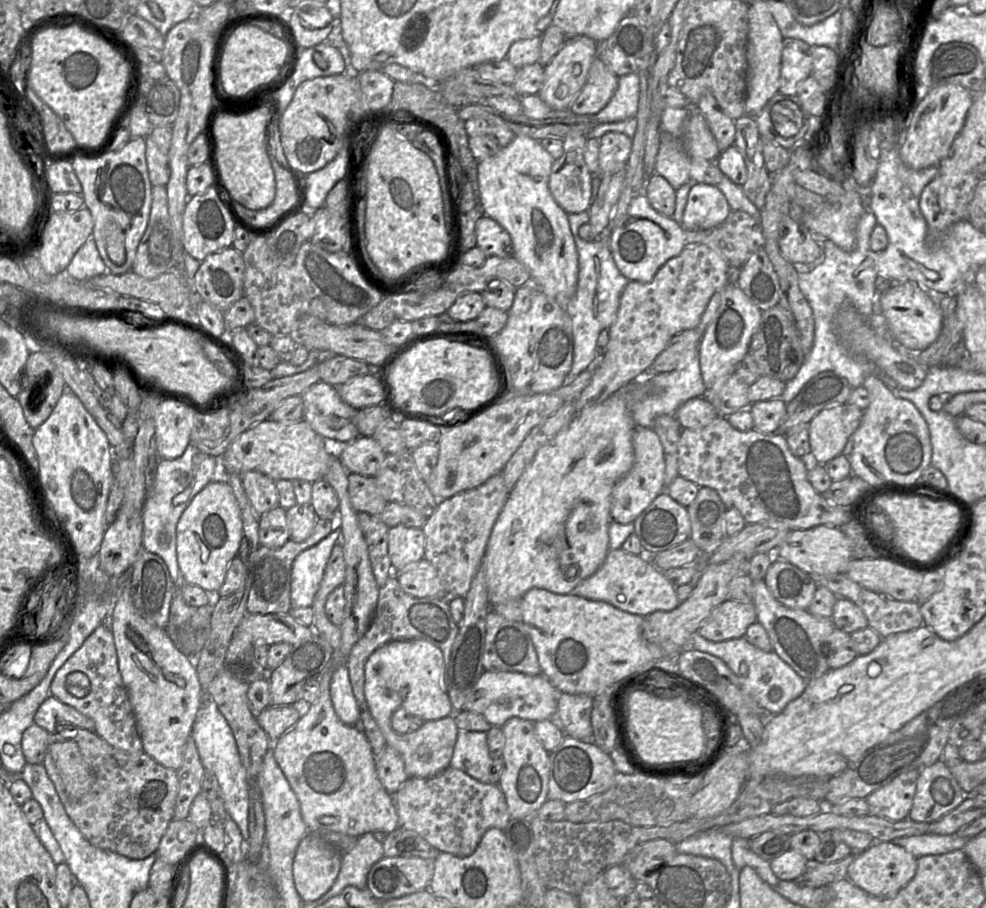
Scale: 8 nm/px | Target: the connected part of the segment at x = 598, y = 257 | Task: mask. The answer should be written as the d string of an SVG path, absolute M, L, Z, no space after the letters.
M589 208L580 213L568 214L568 223L578 253L579 271L576 291L564 307L572 323L573 335L573 361L567 374L567 380L574 379L588 368L593 368L594 371L598 366L600 358L595 352L597 338L603 329L608 329L615 321L620 296L630 281L622 275L614 262L608 236L599 236L591 242L587 242L579 236L580 226L588 223L589 217Z

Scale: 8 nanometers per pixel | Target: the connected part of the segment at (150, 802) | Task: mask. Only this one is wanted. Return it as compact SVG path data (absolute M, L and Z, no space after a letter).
M69 728L49 733L48 746L66 739L77 743L82 757L95 775L90 791L78 801L71 800L48 750L43 765L75 826L88 842L100 849L136 860L153 854L173 819L179 790L177 772L162 766L145 752L128 753L115 748L96 732L86 729Z

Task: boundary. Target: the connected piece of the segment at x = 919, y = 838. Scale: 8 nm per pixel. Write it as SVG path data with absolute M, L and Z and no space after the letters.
M927 833L896 838L893 842L918 858L924 855L939 855L954 850L962 850L968 839L956 834Z

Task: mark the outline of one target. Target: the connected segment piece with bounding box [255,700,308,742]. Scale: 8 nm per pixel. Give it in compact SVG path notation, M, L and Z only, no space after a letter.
M301 700L295 705L269 705L255 717L270 741L275 742L286 731L294 727L306 706L308 703L301 702Z

